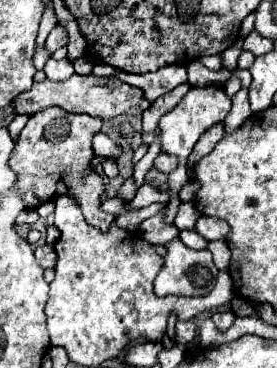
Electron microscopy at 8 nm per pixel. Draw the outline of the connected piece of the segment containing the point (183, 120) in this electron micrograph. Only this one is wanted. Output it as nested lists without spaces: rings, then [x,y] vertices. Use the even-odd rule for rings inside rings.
[[[191,87],[183,99],[175,105],[175,109],[171,109],[169,113],[165,113],[159,119],[159,127],[161,127],[161,149],[167,153],[177,155],[179,165],[168,175],[168,190],[170,191],[170,200],[167,204],[167,213],[165,221],[174,224],[174,218],[180,205],[179,191],[189,181],[187,176],[187,157],[193,151],[193,145],[197,143],[197,139],[201,137],[203,131],[207,131],[211,125],[223,121],[227,117],[231,109],[231,99],[229,95],[223,91],[223,87]]]

